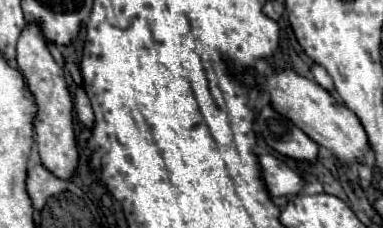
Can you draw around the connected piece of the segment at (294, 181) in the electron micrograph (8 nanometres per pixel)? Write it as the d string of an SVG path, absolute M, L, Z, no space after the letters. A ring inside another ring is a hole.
M262 155L260 165L264 169L264 183L272 197L296 195L304 187L304 177L292 171L284 161L274 155Z

